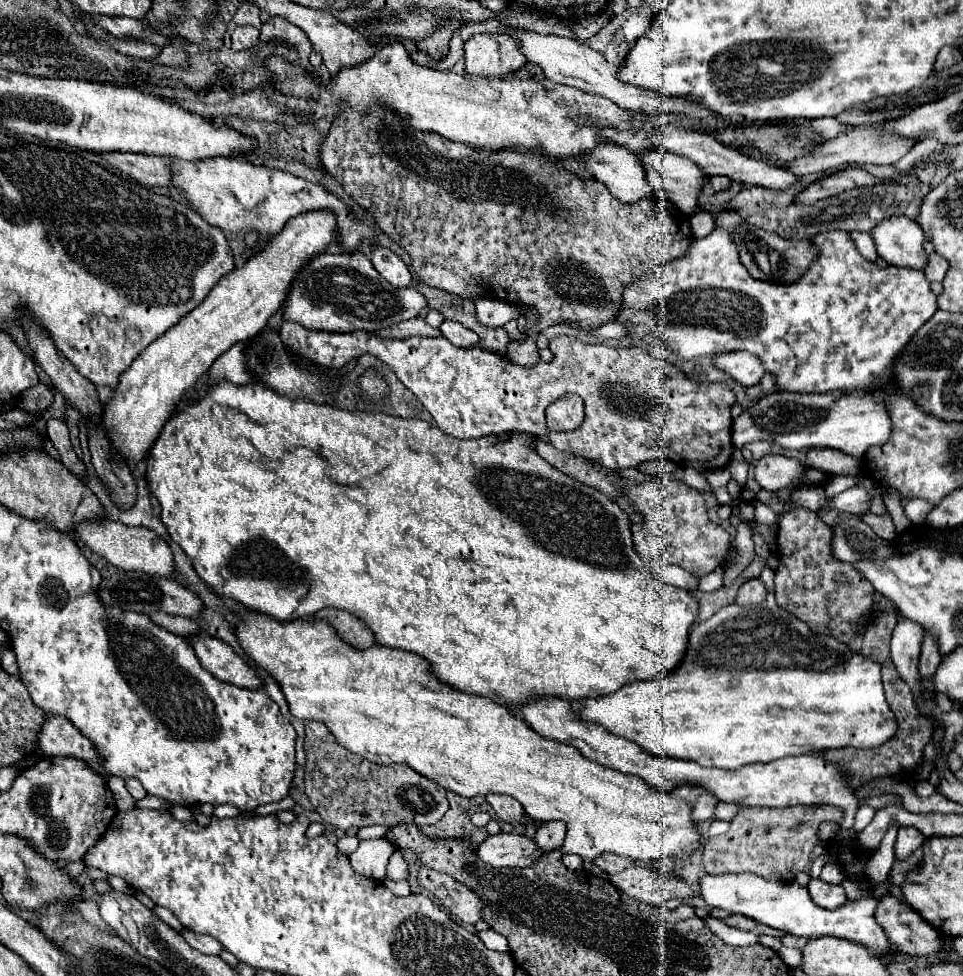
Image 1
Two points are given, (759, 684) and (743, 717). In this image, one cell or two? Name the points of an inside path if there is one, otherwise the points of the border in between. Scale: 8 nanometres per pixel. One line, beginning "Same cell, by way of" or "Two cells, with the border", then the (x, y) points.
Same cell, by way of (751, 701)

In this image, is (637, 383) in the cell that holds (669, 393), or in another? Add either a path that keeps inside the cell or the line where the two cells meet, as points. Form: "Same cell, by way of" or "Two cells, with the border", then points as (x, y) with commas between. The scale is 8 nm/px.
Same cell, by way of (653, 391)

